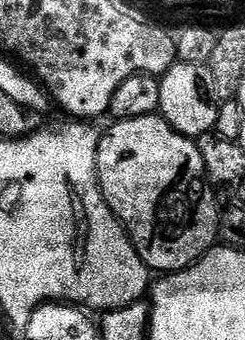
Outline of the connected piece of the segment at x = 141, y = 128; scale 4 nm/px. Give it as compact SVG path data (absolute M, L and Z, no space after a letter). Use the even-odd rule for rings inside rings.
M157 114L122 118L112 124L114 126L106 134L102 133L97 143L97 183L101 185L105 202L129 233L133 247L150 271L176 272L187 269L214 249L219 238L219 198L213 195L215 190L205 175L203 156L199 156L196 141L183 136Z

